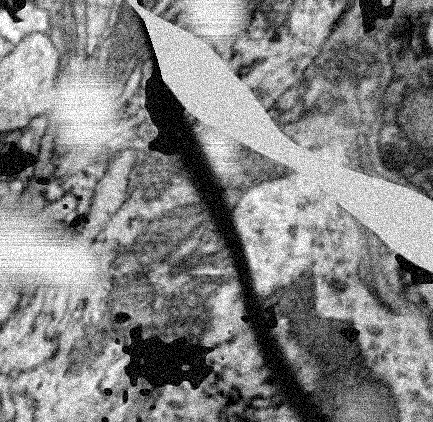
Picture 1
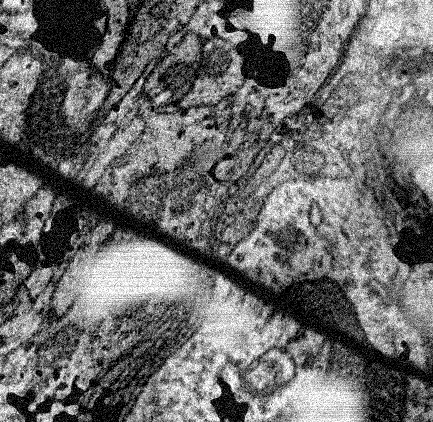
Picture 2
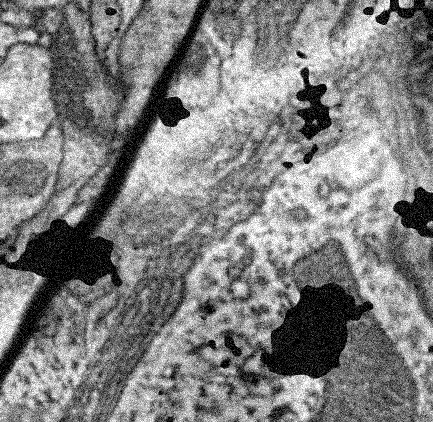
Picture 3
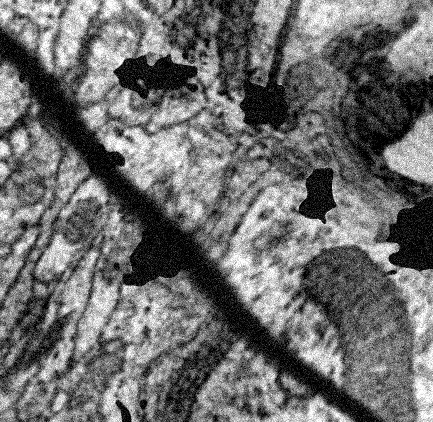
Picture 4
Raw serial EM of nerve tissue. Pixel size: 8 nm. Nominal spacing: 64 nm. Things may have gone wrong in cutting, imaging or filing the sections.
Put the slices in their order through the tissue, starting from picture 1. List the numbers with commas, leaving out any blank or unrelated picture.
1, 3, 2, 4

